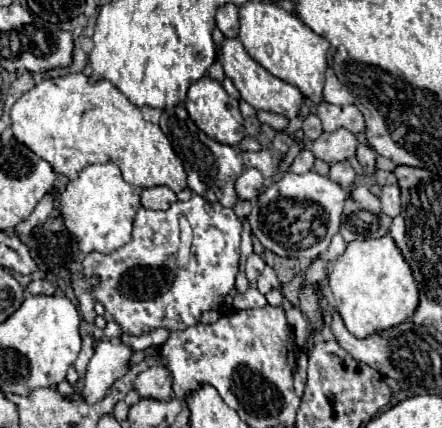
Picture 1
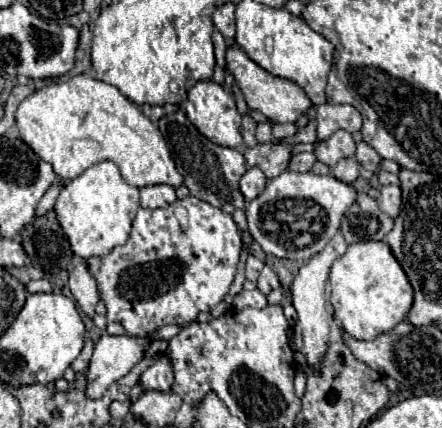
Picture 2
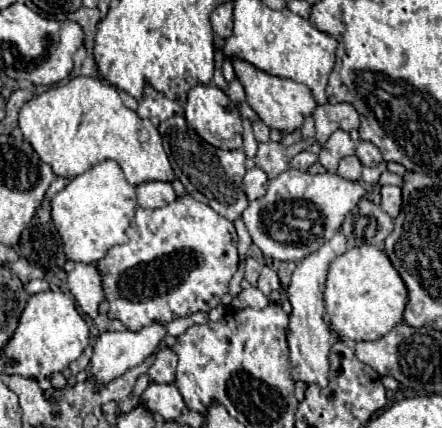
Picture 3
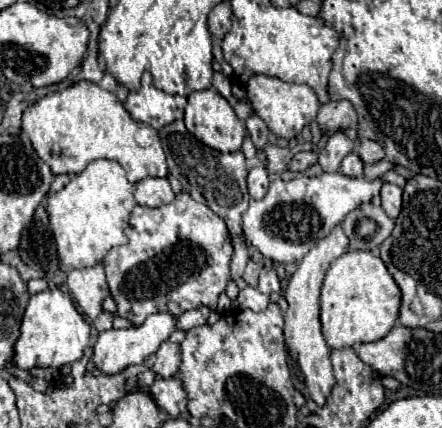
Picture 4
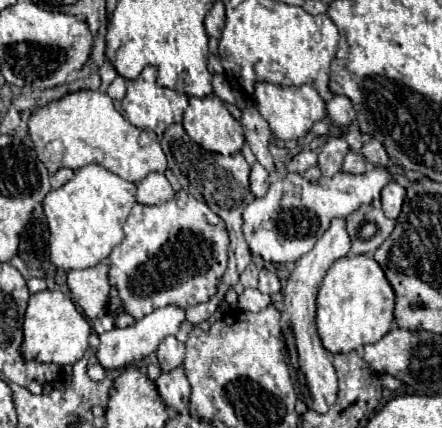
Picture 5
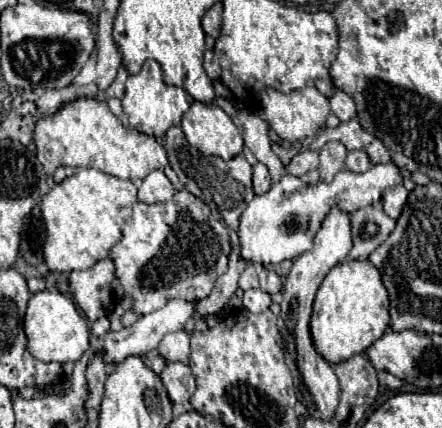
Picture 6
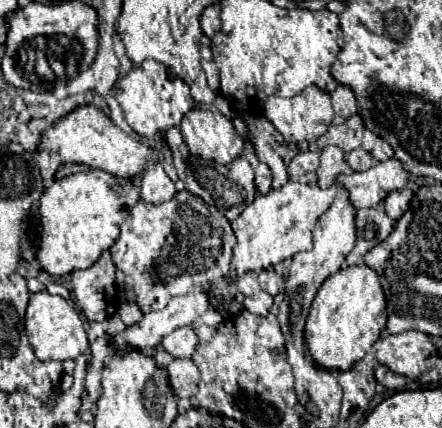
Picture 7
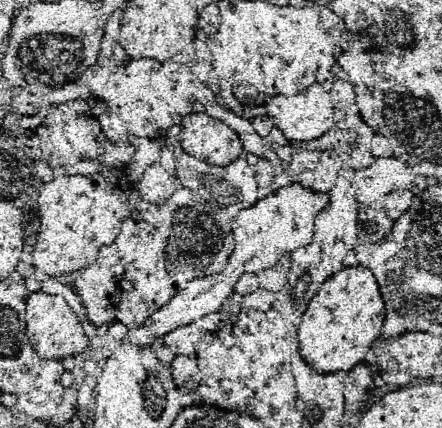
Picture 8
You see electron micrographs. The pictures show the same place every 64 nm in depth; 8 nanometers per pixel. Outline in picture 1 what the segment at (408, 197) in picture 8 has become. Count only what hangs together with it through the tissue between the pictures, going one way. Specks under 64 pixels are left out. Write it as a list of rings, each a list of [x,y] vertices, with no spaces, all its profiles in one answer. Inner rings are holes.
[[[384,186],[380,192],[380,202],[382,202],[382,212],[388,216],[398,216],[400,214],[400,188],[398,186]]]

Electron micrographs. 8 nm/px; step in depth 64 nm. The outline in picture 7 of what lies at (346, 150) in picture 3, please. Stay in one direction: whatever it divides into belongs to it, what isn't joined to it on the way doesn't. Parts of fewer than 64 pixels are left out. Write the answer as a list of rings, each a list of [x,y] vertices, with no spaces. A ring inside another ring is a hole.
[[[326,146],[320,152],[320,166],[316,170],[316,178],[318,184],[322,188],[330,188],[334,186],[334,180],[338,174],[346,172],[346,162],[344,162],[344,152],[336,146]]]

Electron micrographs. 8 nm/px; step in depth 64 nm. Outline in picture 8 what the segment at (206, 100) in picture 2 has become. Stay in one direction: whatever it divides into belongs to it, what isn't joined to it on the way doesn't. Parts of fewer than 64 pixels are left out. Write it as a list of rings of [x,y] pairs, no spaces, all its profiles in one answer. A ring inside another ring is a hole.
[[[190,114],[182,118],[180,148],[212,166],[228,166],[240,158],[242,144],[234,132],[208,114]]]

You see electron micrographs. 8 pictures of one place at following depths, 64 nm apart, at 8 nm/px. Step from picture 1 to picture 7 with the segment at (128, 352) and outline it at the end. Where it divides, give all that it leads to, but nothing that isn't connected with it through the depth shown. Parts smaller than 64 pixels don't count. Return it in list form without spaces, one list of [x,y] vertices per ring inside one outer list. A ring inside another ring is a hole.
[[[192,288],[188,294],[174,296],[162,310],[148,312],[144,314],[142,322],[128,326],[122,334],[114,338],[114,342],[122,348],[132,346],[132,348],[152,348],[170,334],[176,328],[190,326],[196,316],[204,314],[206,310],[212,308],[212,296],[210,292],[204,292],[202,288]]]

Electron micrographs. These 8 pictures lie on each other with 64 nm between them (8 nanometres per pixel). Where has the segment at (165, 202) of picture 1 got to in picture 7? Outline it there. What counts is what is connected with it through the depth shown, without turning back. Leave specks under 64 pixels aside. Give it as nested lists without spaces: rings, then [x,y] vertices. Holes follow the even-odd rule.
[[[152,164],[150,168],[146,168],[140,184],[140,198],[144,202],[160,204],[170,200],[174,194],[176,194],[176,188],[160,164]]]

